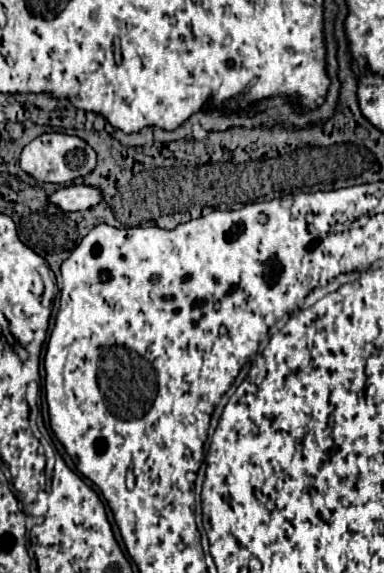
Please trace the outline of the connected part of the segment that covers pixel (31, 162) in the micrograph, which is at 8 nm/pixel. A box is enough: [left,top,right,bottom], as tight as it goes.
[21,133,95,183]

